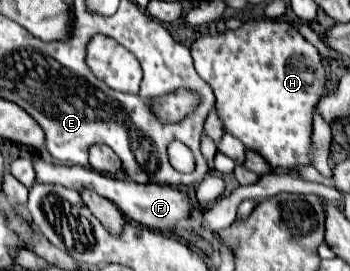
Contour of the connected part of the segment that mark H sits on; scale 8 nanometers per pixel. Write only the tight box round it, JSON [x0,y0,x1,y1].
[191,21,325,169]

